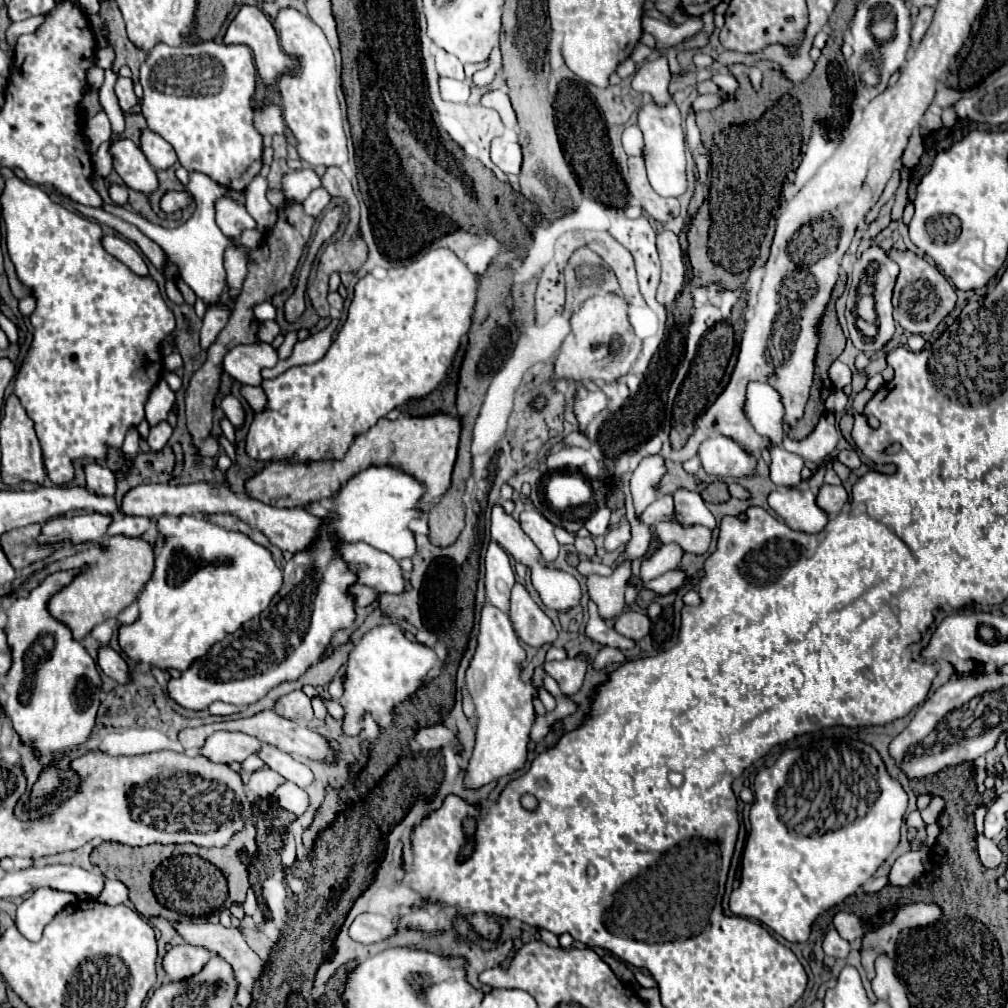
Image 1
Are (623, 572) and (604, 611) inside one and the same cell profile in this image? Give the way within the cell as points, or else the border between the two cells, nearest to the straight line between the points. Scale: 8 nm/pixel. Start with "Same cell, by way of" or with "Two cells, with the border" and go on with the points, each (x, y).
Same cell, by way of (614, 592)

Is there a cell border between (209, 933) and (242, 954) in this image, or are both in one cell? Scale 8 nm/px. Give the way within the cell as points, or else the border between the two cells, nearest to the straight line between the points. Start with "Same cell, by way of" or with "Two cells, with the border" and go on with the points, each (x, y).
Same cell, by way of (228, 937)

